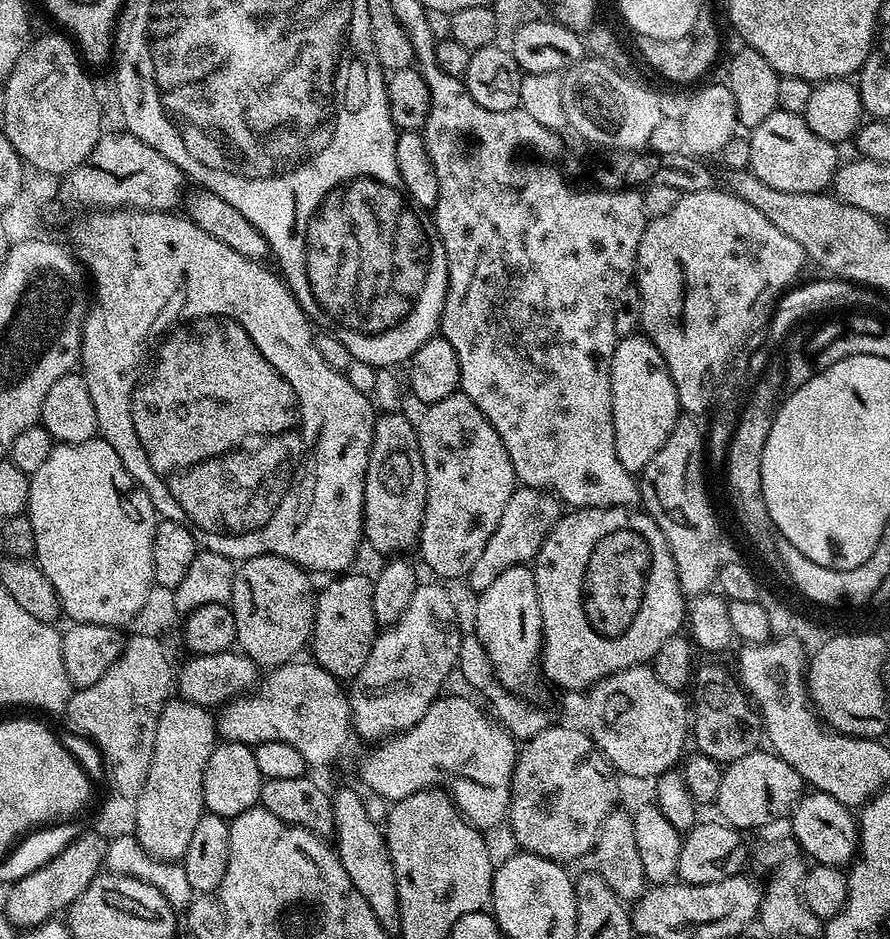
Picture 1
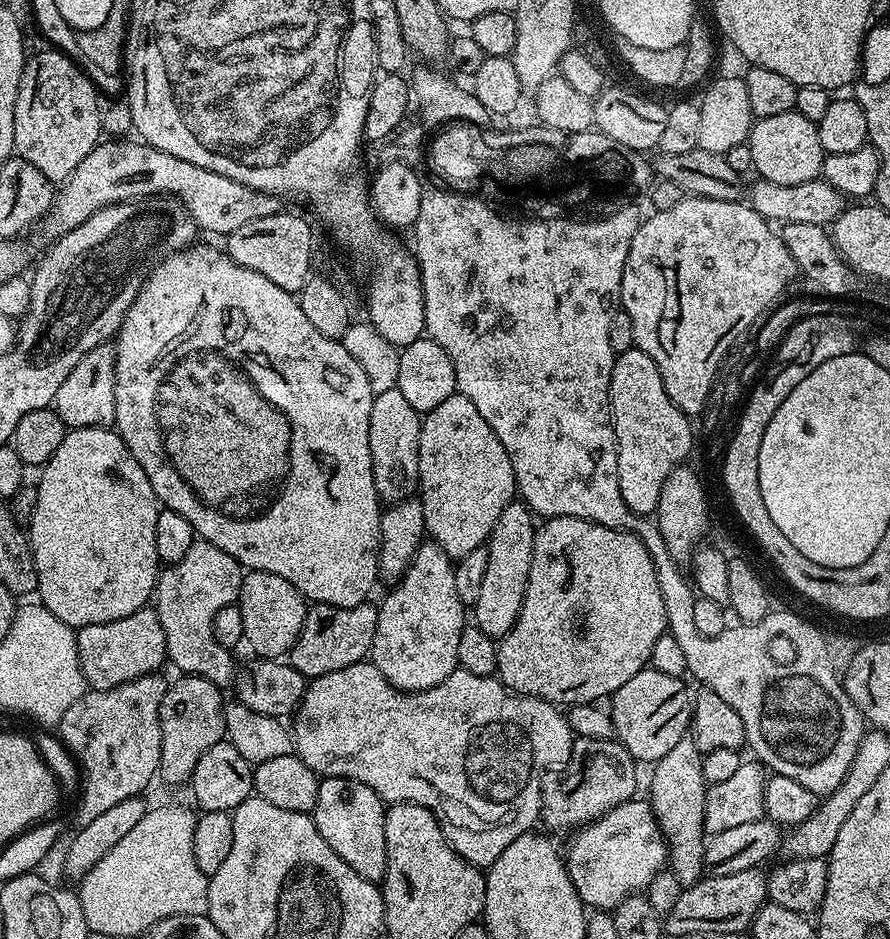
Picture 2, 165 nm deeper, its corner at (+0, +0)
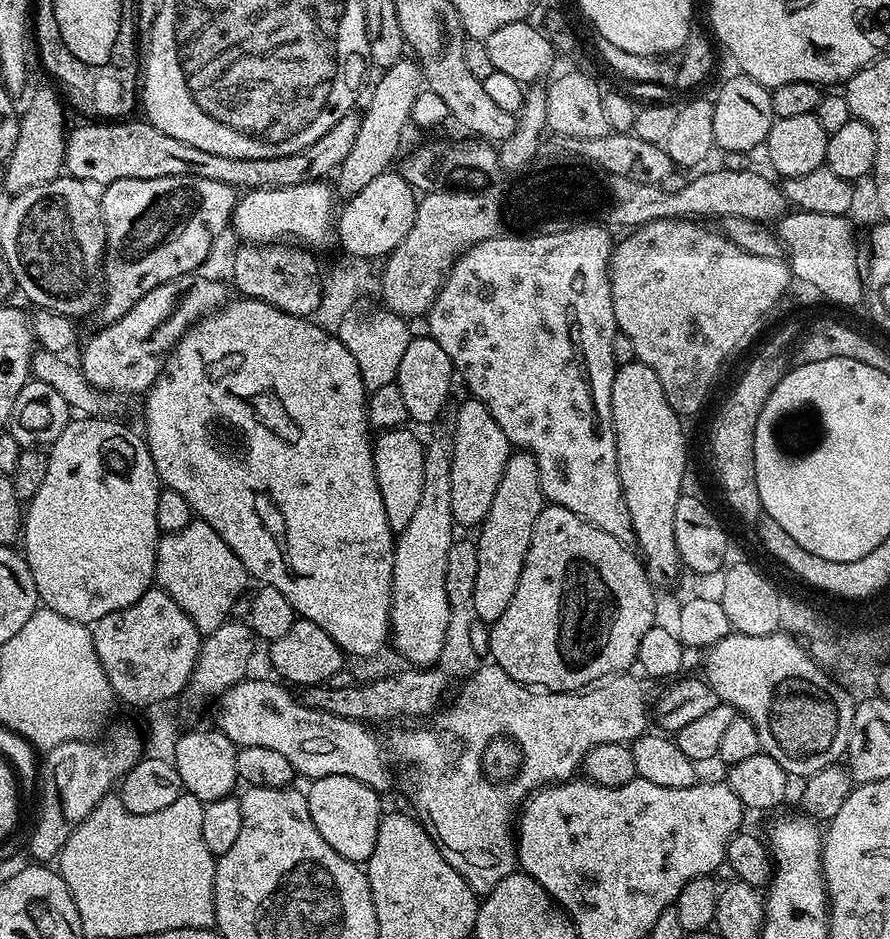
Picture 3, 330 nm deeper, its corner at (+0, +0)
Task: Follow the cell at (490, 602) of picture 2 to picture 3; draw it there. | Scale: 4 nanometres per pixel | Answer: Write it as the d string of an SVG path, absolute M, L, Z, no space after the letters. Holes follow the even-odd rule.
M513 451L506 462L506 470L502 470L502 482L498 482L498 490L494 490L494 502L490 502L484 523L479 525L480 537L474 540L478 550L478 579L474 581L470 608L476 611L477 621L491 626L506 614L506 606L510 606L510 598L514 598L514 590L518 590L518 578L522 578L534 522L538 522L538 514L545 507L538 462L528 452Z

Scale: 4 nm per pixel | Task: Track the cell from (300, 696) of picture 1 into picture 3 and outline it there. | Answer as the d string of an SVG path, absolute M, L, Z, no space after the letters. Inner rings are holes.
M495 662L481 663L475 669L476 673L469 678L464 684L464 689L456 696L453 704L445 703L431 717L430 722L425 728L416 728L420 726L412 726L409 732L404 732L396 740L396 752L408 764L416 767L416 772L412 772L408 776L408 781L404 784L404 792L408 795L408 800L412 803L411 811L415 813L425 830L430 834L430 838L439 846L441 854L446 858L446 862L450 862L450 866L454 866L466 878L468 885L478 894L487 894L494 890L494 886L498 886L498 882L502 882L504 876L509 876L511 872L517 871L518 857L516 855L516 836L514 835L514 825L518 820L518 813L525 800L534 792L539 792L541 788L563 782L573 775L572 772L581 767L584 758L587 756L591 748L597 748L603 744L628 744L638 739L639 736L647 733L650 726L650 700L648 704L648 692L644 689L645 681L639 675L633 674L617 674L611 678L605 679L603 682L597 683L595 686L589 687L587 690L579 692L549 692L547 690L537 690L531 686L519 684L514 678L510 678L510 674L506 674L506 670L502 670Z

